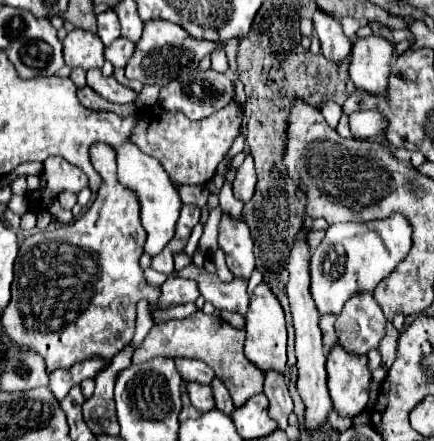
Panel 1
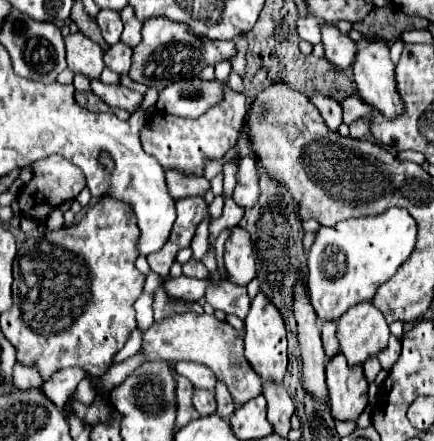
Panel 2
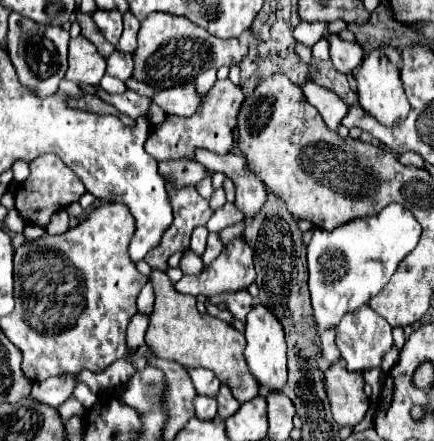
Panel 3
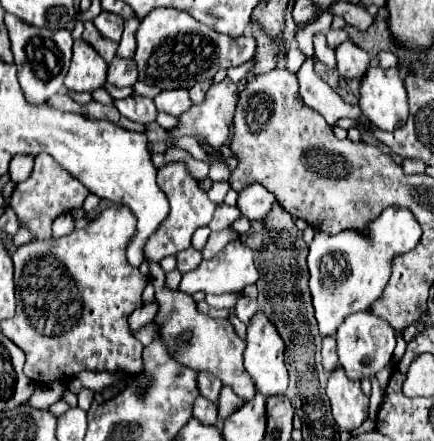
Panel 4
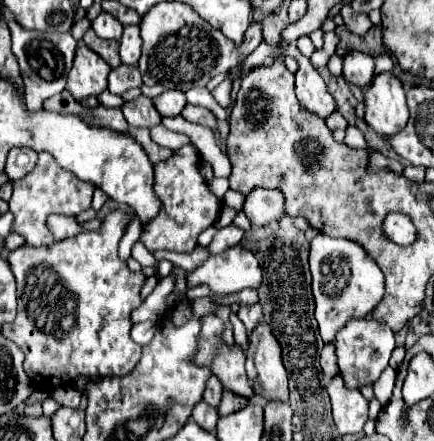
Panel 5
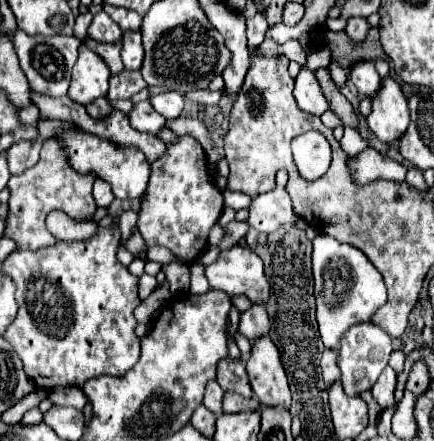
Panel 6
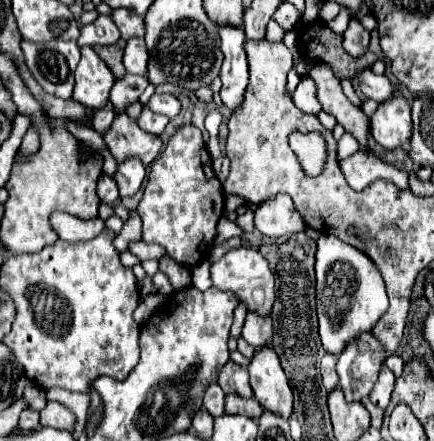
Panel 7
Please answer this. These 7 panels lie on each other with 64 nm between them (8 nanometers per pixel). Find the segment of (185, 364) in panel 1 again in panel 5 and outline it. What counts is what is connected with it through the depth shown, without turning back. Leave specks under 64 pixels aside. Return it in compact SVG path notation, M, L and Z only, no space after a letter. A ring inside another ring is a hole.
M210 376L206 382L206 390L204 390L204 402L208 402L210 406L218 406L220 396L222 396L222 384L216 376Z

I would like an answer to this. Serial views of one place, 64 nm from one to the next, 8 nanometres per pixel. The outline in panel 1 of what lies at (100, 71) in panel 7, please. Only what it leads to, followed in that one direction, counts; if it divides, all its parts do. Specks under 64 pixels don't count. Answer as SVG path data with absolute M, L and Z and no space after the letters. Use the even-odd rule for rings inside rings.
M74 28L68 32L68 36L62 40L62 52L64 52L64 62L70 68L102 68L104 64L104 44L98 40L96 34L84 32L80 28Z

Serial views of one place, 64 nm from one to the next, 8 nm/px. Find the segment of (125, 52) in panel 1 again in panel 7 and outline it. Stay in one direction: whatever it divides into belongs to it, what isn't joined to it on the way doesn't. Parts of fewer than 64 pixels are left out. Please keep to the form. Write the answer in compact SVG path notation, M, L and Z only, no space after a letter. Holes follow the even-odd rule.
M124 74L122 78L116 78L110 92L110 102L114 104L116 114L122 112L128 104L138 102L138 96L144 92L146 86L148 86L148 80L144 76Z

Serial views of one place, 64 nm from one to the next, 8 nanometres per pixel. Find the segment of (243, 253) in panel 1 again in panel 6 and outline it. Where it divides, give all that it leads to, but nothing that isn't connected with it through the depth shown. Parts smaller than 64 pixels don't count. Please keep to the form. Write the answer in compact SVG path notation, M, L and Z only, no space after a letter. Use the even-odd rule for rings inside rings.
M240 244L220 252L216 262L204 268L204 276L214 290L222 290L228 296L246 294L254 304L264 302L270 292L262 260Z

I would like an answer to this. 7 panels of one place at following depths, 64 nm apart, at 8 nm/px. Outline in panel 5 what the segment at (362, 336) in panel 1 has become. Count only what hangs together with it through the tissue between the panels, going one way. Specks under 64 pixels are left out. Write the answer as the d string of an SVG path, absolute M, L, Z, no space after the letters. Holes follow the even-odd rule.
M356 318L348 320L348 324L336 334L336 356L338 356L338 368L342 372L344 382L348 388L362 388L366 384L374 384L380 376L380 372L388 366L390 354L396 346L394 342L394 332L384 324L374 318Z

